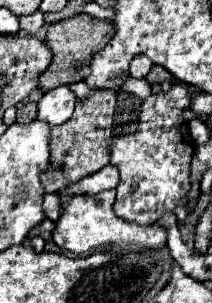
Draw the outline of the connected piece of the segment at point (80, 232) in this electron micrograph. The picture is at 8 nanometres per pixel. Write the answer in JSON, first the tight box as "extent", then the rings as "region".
{"extent":[53,190,165,254],"region":[[[105,190],[97,196],[73,196],[73,200],[65,200],[65,206],[61,206],[61,216],[53,228],[53,242],[59,248],[75,254],[85,254],[89,252],[89,248],[127,246],[133,242],[137,242],[139,246],[145,244],[149,248],[161,248],[161,244],[165,242],[165,228],[161,228],[161,224],[141,226],[135,222],[121,220],[113,212],[113,202],[115,190]]]}

